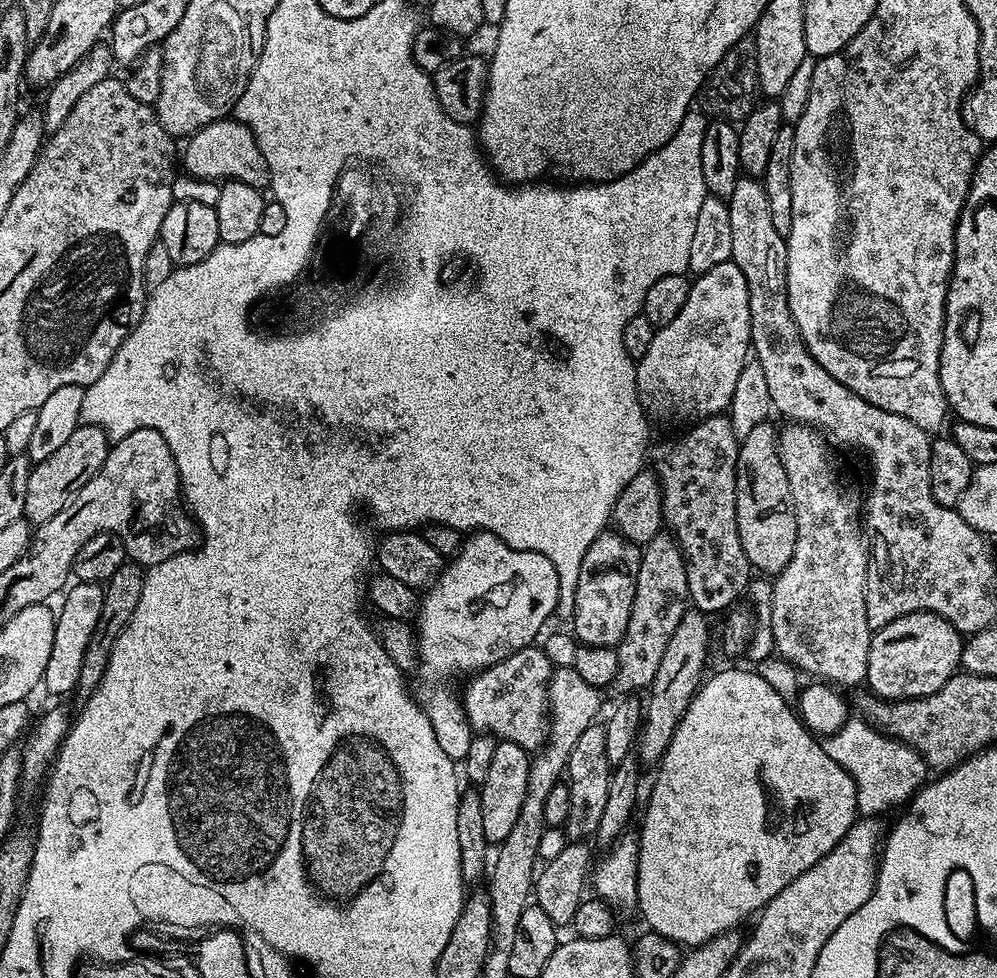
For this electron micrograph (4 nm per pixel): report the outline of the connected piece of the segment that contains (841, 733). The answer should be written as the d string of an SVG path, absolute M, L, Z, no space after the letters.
M849 715L848 721L833 736L822 740L826 754L845 768L856 780L857 789L864 792L884 792L884 804L888 808L907 805L908 801L924 787L930 776L930 769L909 746L900 740L884 735L878 728L873 728L863 716Z

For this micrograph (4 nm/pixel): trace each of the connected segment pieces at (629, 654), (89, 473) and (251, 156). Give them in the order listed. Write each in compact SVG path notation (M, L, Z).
M658 535L649 544L643 545L634 590L634 606L630 610L630 626L626 626L626 634L616 648L620 669L614 688L624 692L620 694L632 694L640 690L636 688L644 690L652 685L654 674L658 674L658 666L662 663L662 654L666 654L666 646L670 646L670 638L674 630L678 630L678 622L682 622L689 608L686 564L680 545L671 535Z
M81 423L55 454L50 454L50 458L42 462L32 464L26 482L23 519L29 525L39 526L54 518L58 510L62 510L72 501L76 491L86 486L86 482L90 482L90 478L94 478L98 470L102 470L102 462L106 462L109 447L107 434L97 424Z
M225 118L202 126L202 130L198 130L195 136L191 137L190 144L192 153L188 156L187 175L217 182L237 180L261 190L269 187L272 172L268 169L266 158L262 158L262 150L258 150L254 134L239 120Z

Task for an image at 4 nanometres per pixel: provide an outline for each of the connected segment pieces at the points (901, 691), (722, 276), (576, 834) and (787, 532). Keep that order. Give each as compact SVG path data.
M915 612L902 614L902 618L894 618L894 622L886 622L886 626L875 629L870 642L868 655L867 687L873 695L882 700L917 700L934 694L934 690L942 690L951 676L957 675L960 659L964 649L965 637L953 624L946 622L933 612Z
M728 261L721 265L714 266L713 269L701 273L688 289L686 303L682 310L678 312L677 318L667 324L667 326L657 329L654 341L650 342L650 347L646 354L636 364L636 389L639 392L640 404L643 406L645 413L656 423L658 422L696 422L708 415L721 415L726 409L734 394L735 383L742 374L751 355L750 334L750 310L749 310L749 290L746 286L746 278L743 277L742 270L738 269L736 263Z
M597 722L586 726L578 742L574 742L574 750L570 750L566 769L566 783L570 790L570 810L563 831L568 832L569 841L584 842L595 837L598 822L602 822L602 814L606 810L613 767L606 758L606 730L603 723Z
M771 419L766 422L758 422L758 426L754 426L754 430L750 430L750 434L746 434L740 440L740 449L738 450L738 458L736 459L736 521L738 522L738 538L742 538L742 550L746 550L746 558L753 569L760 574L768 574L764 572L772 572L778 574L790 562L790 558L794 554L794 542L796 541L796 515L794 514L794 494L790 494L790 478L786 478L786 466L782 466L782 458L780 457L780 428Z

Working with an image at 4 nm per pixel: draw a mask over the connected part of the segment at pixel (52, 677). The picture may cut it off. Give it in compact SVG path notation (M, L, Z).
M77 581L65 591L65 594L62 606L57 611L53 649L50 650L49 661L46 662L46 670L41 680L43 691L46 690L54 696L64 696L77 689L86 648L93 638L102 614L104 587L101 584Z

